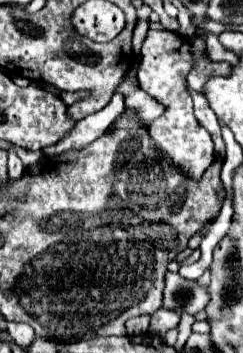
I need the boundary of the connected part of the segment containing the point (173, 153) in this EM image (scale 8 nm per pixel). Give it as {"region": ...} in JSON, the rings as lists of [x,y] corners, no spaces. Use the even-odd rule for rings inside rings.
{"region":[[[150,29],[148,37],[142,43],[140,55],[142,59],[136,73],[140,89],[144,89],[152,99],[164,105],[164,113],[158,119],[154,119],[150,125],[146,125],[148,135],[152,137],[154,145],[160,151],[164,151],[172,159],[172,163],[178,169],[182,169],[184,175],[188,175],[188,179],[200,181],[200,177],[214,163],[216,157],[214,157],[214,143],[210,133],[202,129],[194,117],[192,97],[186,87],[186,75],[192,69],[192,61],[194,61],[190,43],[174,31]]]}

